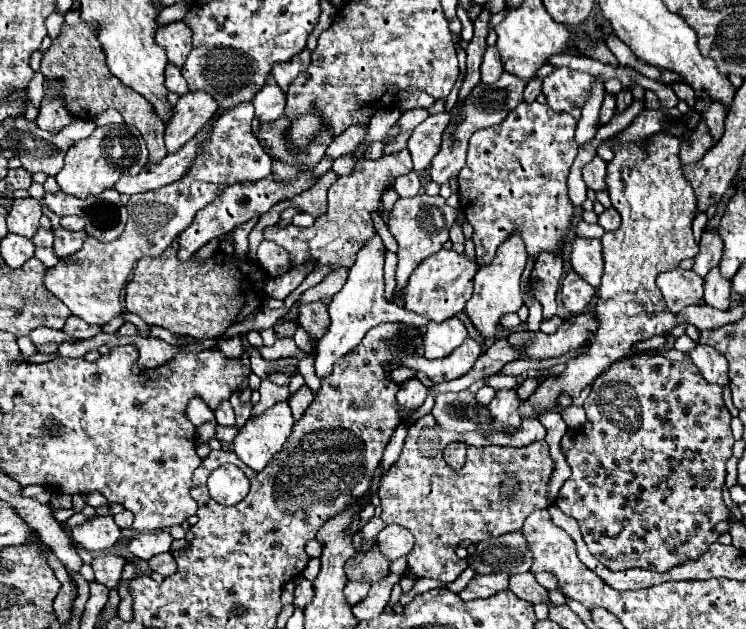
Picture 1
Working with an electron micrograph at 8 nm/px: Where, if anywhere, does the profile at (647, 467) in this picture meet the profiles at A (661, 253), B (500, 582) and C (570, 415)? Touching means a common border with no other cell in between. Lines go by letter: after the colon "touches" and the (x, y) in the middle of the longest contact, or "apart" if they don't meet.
A: touches (611, 364)
B: apart
C: touches (585, 421)

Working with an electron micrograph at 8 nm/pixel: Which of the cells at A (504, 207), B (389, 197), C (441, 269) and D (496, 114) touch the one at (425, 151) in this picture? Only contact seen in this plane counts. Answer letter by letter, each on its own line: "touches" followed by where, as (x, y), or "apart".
A: apart
B: apart
C: apart
D: touches (440, 141)

